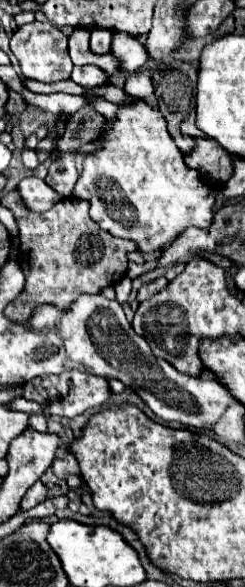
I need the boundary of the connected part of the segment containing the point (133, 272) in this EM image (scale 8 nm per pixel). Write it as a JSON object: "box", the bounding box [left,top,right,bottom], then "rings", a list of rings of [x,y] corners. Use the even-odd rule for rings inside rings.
{"box":[126,259,158,279],"rings":[[[158,259],[151,261],[151,263],[149,263],[149,261],[147,261],[143,265],[137,265],[136,263],[133,263],[132,261],[129,261],[129,265],[128,265],[126,274],[131,279],[135,279],[145,272],[154,270],[157,267],[157,261],[158,261]]]}

